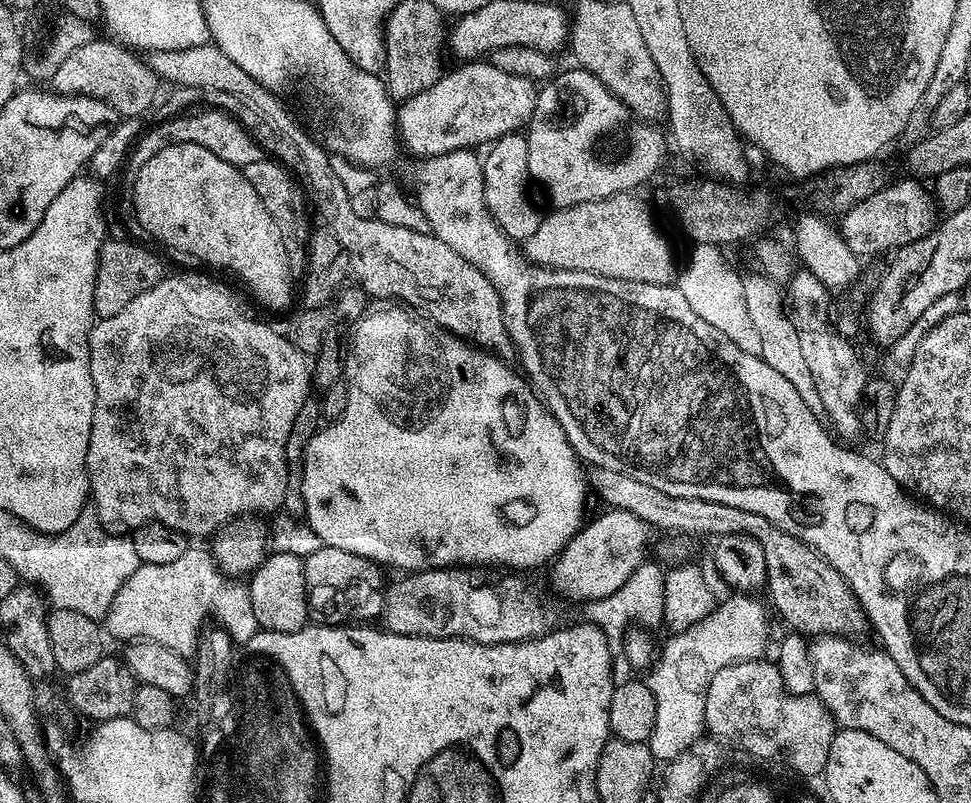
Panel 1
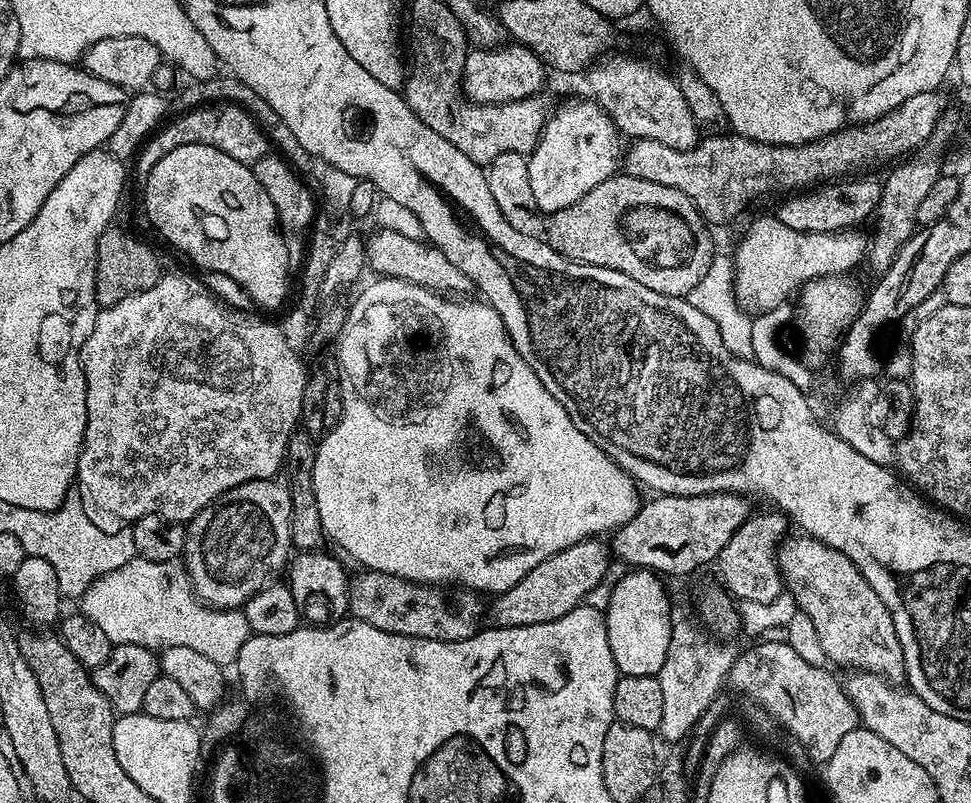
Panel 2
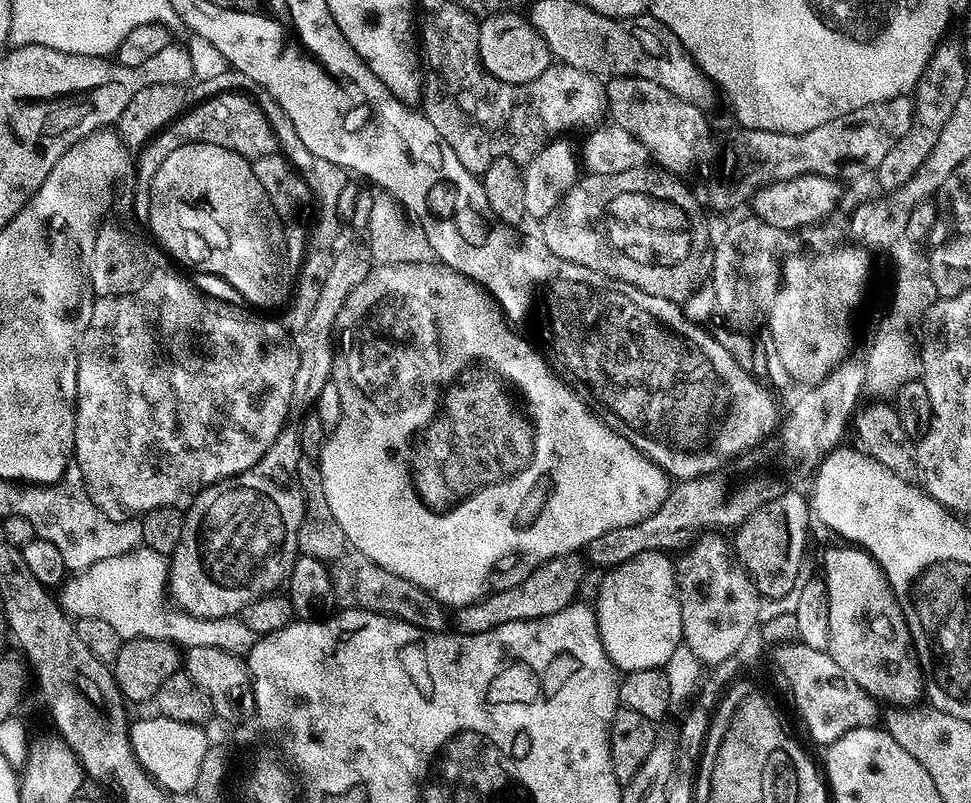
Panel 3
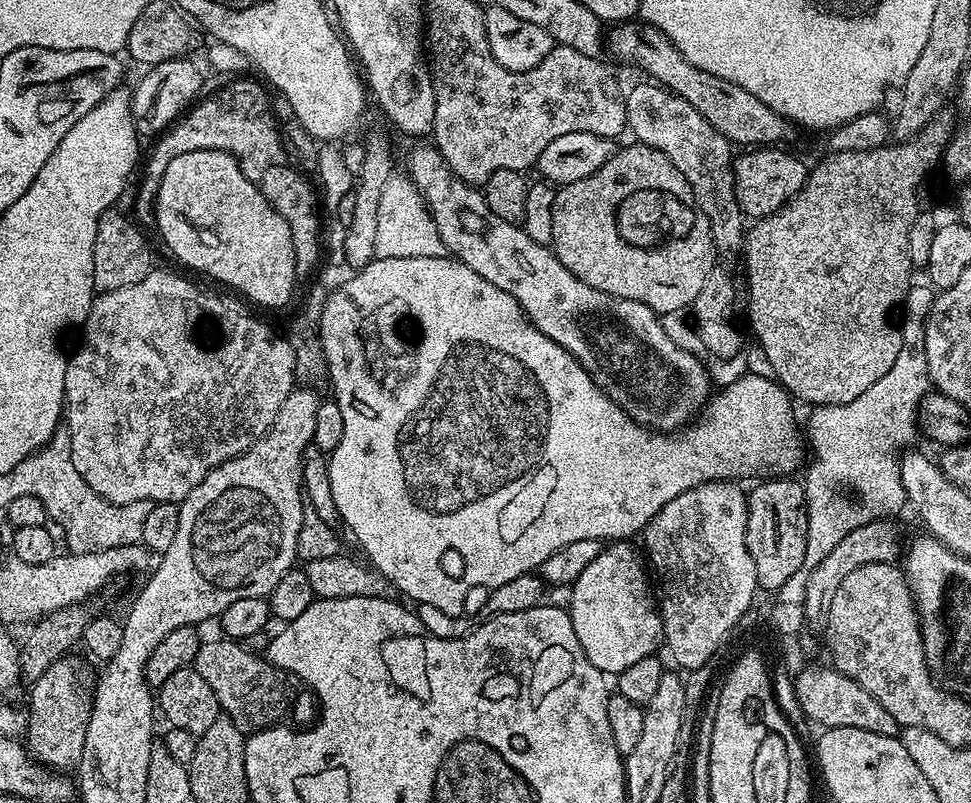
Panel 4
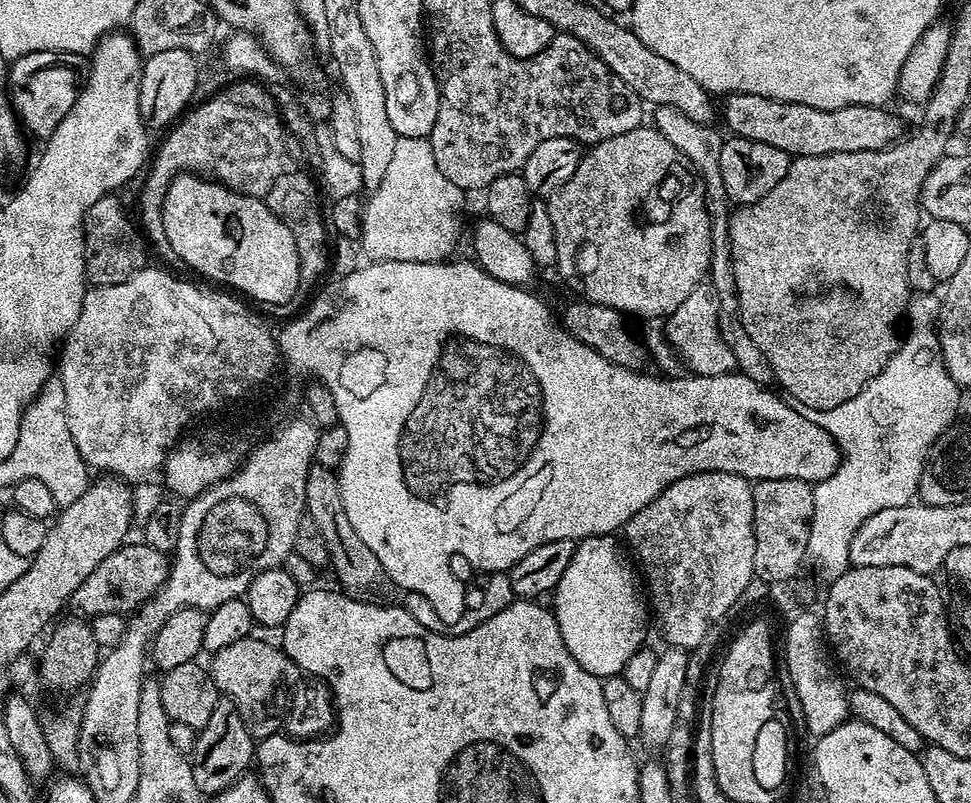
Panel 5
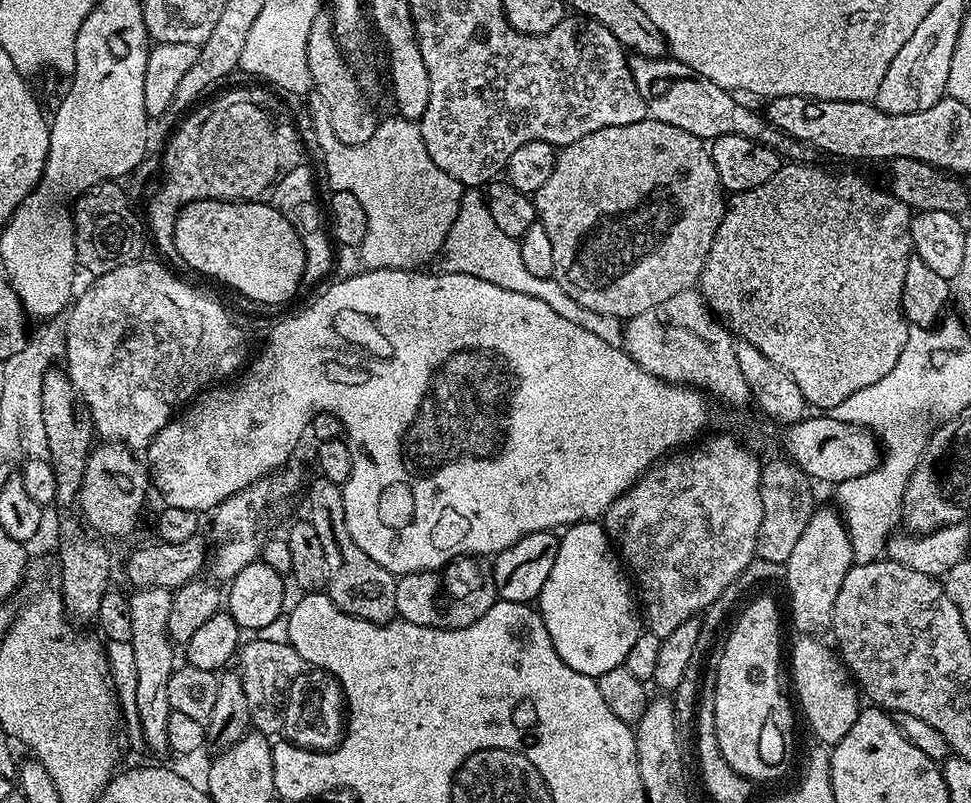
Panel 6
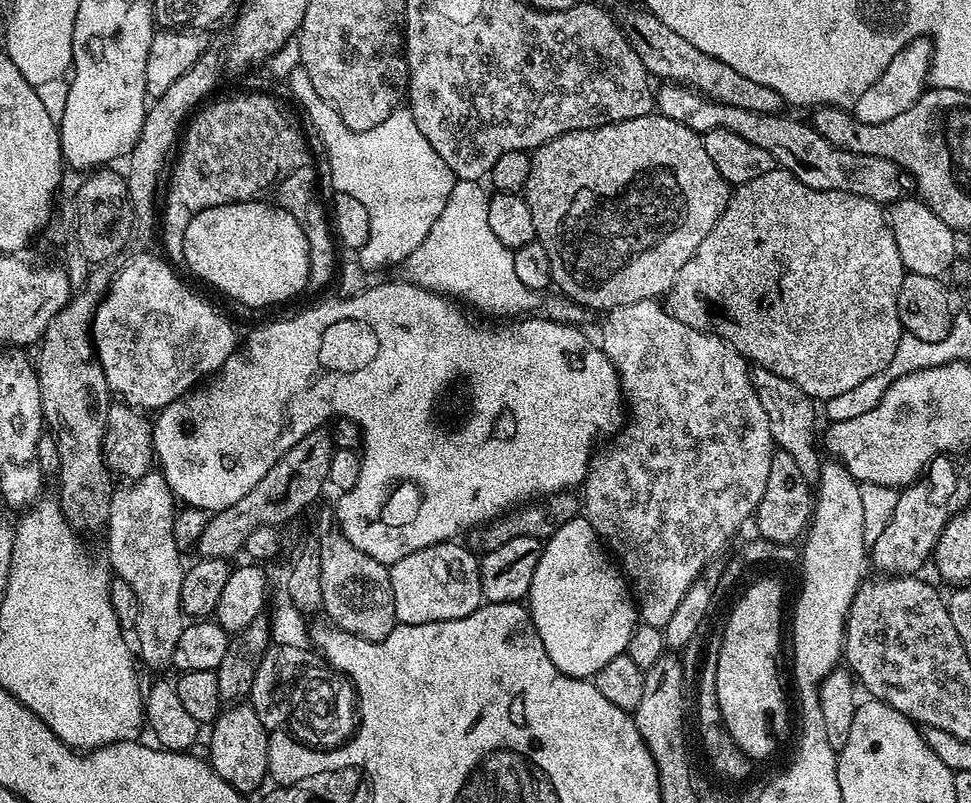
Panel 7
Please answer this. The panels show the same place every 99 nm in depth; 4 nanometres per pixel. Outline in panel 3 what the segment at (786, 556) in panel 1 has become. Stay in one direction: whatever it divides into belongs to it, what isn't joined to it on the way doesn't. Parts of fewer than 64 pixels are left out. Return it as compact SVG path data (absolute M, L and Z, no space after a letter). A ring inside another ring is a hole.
M840 547L844 548L832 548L824 556L822 579L828 598L826 619L830 622L830 642L826 651L838 666L842 666L848 677L858 682L858 686L862 686L862 690L866 690L877 702L892 704L888 706L919 705L925 695L924 671L920 669L916 648L912 645L912 635L890 582L876 559L863 548Z

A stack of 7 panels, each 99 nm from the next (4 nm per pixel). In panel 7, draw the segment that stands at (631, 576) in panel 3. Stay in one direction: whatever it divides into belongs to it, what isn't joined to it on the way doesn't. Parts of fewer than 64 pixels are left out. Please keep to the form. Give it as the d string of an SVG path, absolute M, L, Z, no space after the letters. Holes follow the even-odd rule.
M577 514L559 524L556 531L543 541L543 545L538 568L534 570L534 578L526 597L528 613L532 615L546 654L550 654L550 662L554 662L562 674L581 678L595 677L596 672L602 670L606 662L610 662L610 658L618 658L627 653L630 634L638 623L634 593L623 571L606 551L594 526L590 526L583 515Z

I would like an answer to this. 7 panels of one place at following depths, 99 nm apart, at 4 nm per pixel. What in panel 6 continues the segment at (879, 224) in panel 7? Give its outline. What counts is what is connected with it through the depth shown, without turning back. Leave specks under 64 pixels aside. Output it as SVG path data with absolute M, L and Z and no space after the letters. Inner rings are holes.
M784 162L767 182L762 186L754 186L754 190L737 192L726 200L724 217L714 234L714 242L710 246L710 254L706 254L704 268L700 271L698 291L721 324L732 333L733 337L750 342L750 346L758 346L778 370L786 370L790 378L802 390L805 405L816 410L829 410L838 406L866 386L881 381L893 370L898 356L906 346L910 325L900 310L902 302L902 282L906 278L906 262L913 255L912 225L913 213L897 196L893 196L887 187L879 188L871 184L864 176L856 172L823 172L820 168L811 168L808 162Z

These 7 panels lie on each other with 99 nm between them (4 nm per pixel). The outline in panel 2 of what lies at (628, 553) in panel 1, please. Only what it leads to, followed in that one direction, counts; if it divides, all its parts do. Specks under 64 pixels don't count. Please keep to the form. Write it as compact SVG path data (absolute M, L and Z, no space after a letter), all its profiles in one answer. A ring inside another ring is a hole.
M589 538L546 558L546 562L538 562L522 582L514 582L510 590L491 597L492 605L487 605L486 616L497 628L513 628L514 626L534 626L538 622L554 622L554 618L562 618L562 614L570 614L584 603L586 594L605 580L609 575L608 560L610 548L603 539Z

